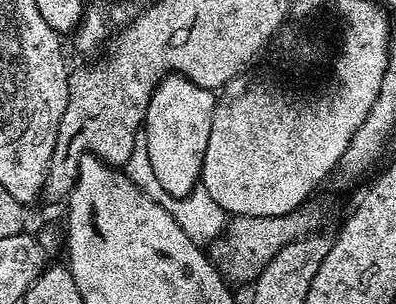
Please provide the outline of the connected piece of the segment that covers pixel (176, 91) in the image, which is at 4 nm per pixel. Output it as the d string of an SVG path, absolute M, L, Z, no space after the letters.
M179 75L165 77L148 104L142 130L142 149L148 152L146 164L154 167L158 183L170 195L185 197L201 184L204 171L204 152L210 143L212 116L218 104L213 90L198 87Z

